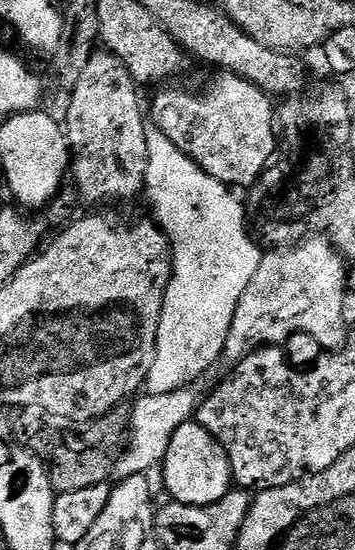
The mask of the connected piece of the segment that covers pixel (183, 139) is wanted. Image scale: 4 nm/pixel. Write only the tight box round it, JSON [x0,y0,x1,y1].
[150,71,278,187]

